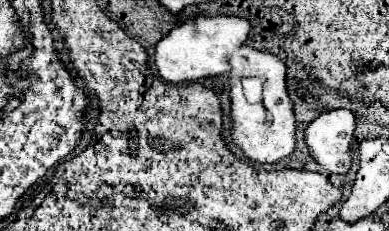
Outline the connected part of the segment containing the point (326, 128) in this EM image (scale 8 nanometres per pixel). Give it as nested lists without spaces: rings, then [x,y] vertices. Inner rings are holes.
[[[333,109],[321,113],[305,131],[311,155],[329,173],[347,173],[353,165],[351,145],[355,141],[355,113]]]

